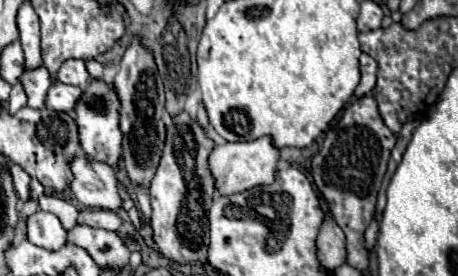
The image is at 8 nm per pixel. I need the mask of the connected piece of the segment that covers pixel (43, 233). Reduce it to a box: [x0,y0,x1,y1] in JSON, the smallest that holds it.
[27,210,67,252]

